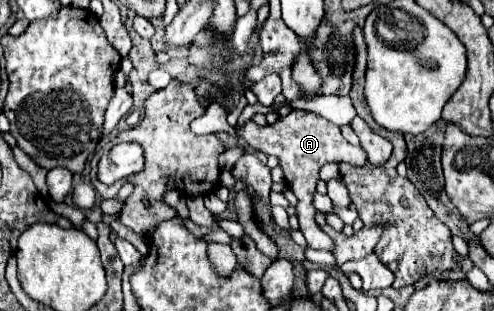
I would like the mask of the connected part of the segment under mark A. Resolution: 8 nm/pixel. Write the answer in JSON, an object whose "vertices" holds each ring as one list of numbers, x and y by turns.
{"vertices":[[291,110,287,116,281,116,275,124,259,126,253,120,249,120,243,126,236,126,235,128,239,136,251,148,265,152,267,156,277,156,279,158,279,166,285,172,287,186,293,190,293,194,299,200,299,204,297,204,299,230,303,233,305,240,307,240,307,246,309,248,317,248,317,250,333,250,333,242,329,240,329,236,325,236,319,230,319,226,313,220,315,208,311,206,311,200,315,196,315,186,317,186,317,180,319,180,319,170,327,162,335,162,335,164,347,162,347,164,353,164,353,166,365,166,365,162,367,162,365,150,361,146,349,144,341,136,339,126,331,124,323,116,319,116,315,112,309,112,309,110]]}

